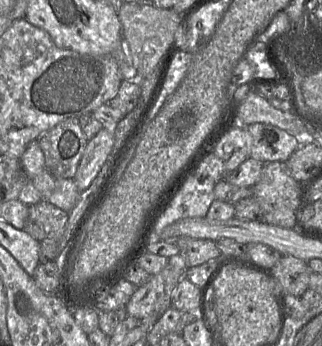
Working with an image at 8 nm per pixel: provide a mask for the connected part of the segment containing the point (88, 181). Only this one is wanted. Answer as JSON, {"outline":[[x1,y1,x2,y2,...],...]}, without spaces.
{"outline":[[104,127,89,140,73,179,79,192,88,189,106,162,109,162,113,146,112,127]]}

